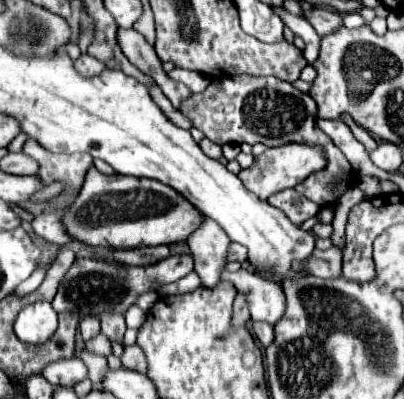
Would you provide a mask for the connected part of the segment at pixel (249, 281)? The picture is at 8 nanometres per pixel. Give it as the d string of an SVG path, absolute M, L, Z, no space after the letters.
M238 269L236 273L224 271L224 279L232 281L238 291L248 293L248 307L252 321L264 321L274 325L286 311L286 297L280 283L266 279L250 269Z

